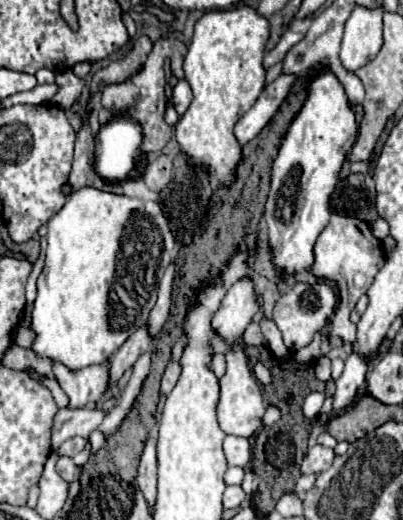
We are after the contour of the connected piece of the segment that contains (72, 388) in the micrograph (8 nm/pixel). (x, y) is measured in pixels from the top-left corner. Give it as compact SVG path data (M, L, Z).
M109 360L105 364L95 364L69 372L65 364L53 364L53 374L59 386L69 396L69 408L83 408L87 402L99 402L109 386Z

